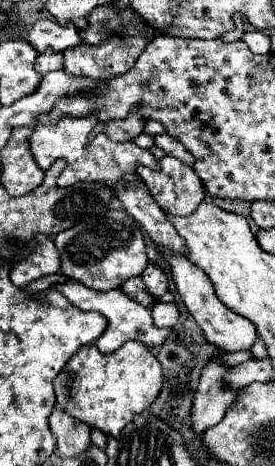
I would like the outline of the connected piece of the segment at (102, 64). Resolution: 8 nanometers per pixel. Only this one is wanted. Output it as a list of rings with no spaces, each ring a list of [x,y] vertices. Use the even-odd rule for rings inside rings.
[[[135,33],[127,41],[111,39],[99,47],[79,45],[63,52],[64,65],[69,73],[77,77],[88,76],[92,79],[109,79],[115,75],[123,75],[129,65],[137,61],[137,57],[145,51],[145,41],[141,33]]]

